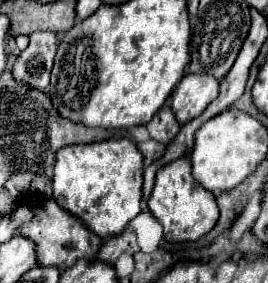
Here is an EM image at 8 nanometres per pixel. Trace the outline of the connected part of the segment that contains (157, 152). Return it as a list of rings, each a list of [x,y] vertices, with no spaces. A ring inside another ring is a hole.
[[[149,139],[149,141],[145,141],[145,143],[137,143],[137,147],[139,147],[139,151],[143,153],[143,157],[145,157],[145,167],[149,167],[151,163],[155,163],[157,159],[161,159],[163,157],[163,153],[165,153],[165,149],[167,149],[167,145],[165,143],[159,143],[159,141],[153,141],[153,139]]]

